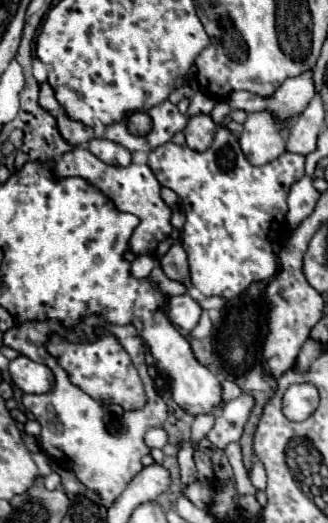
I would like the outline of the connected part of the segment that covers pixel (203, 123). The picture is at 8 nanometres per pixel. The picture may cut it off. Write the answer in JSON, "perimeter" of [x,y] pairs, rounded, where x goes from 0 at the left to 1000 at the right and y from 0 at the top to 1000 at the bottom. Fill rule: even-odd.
{"perimeter":[[[631,218],[582,222],[564,249],[558,249],[570,279],[582,287],[601,287],[601,291],[619,291],[619,287],[631,287],[643,279],[655,252],[662,252],[662,241],[643,229],[643,222],[631,222]]]}

